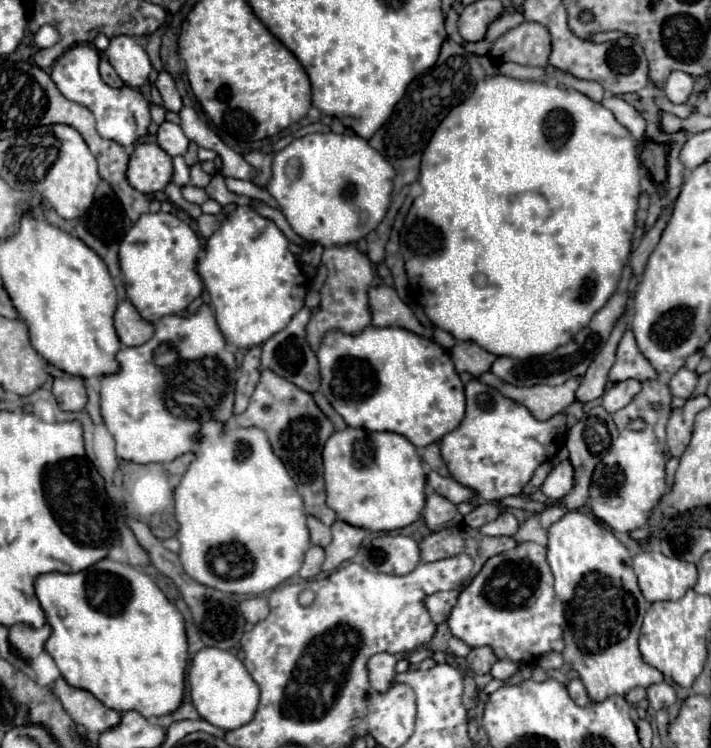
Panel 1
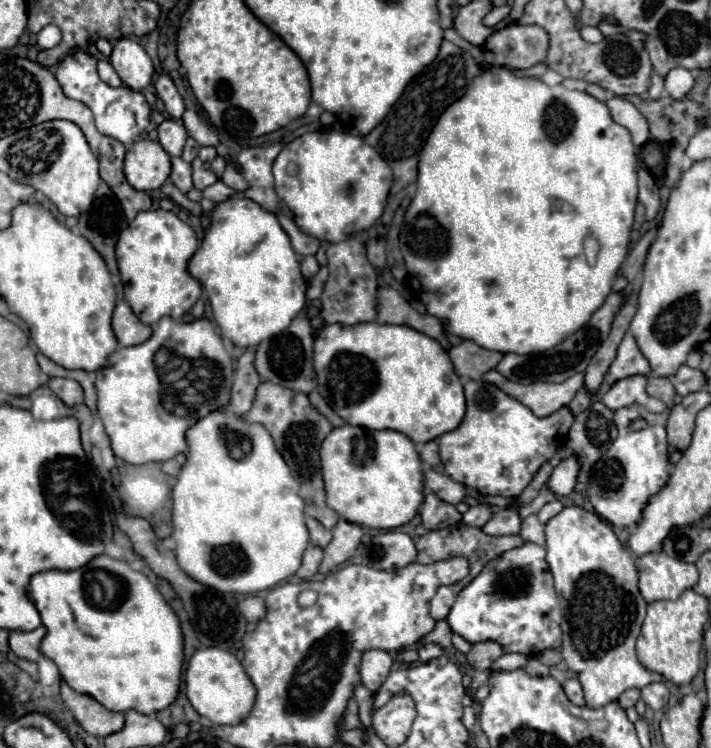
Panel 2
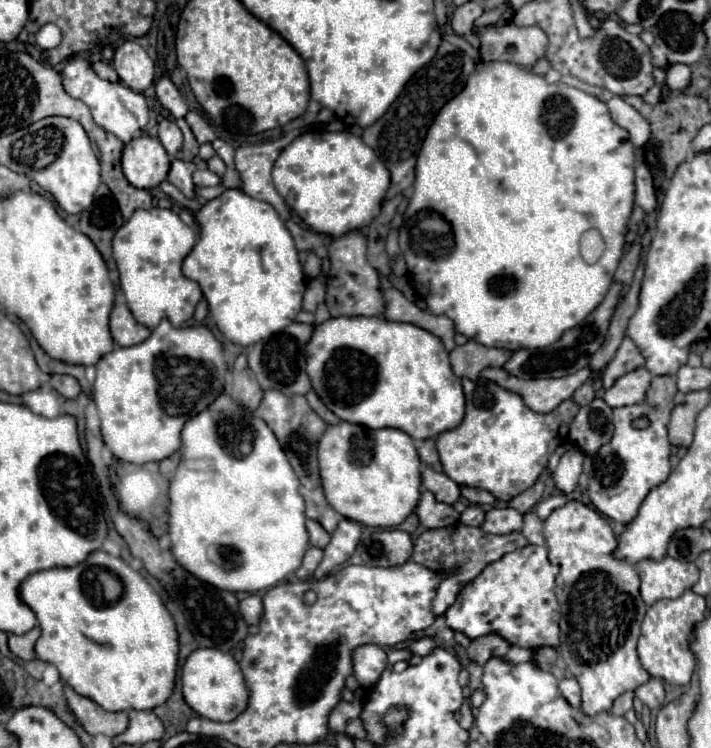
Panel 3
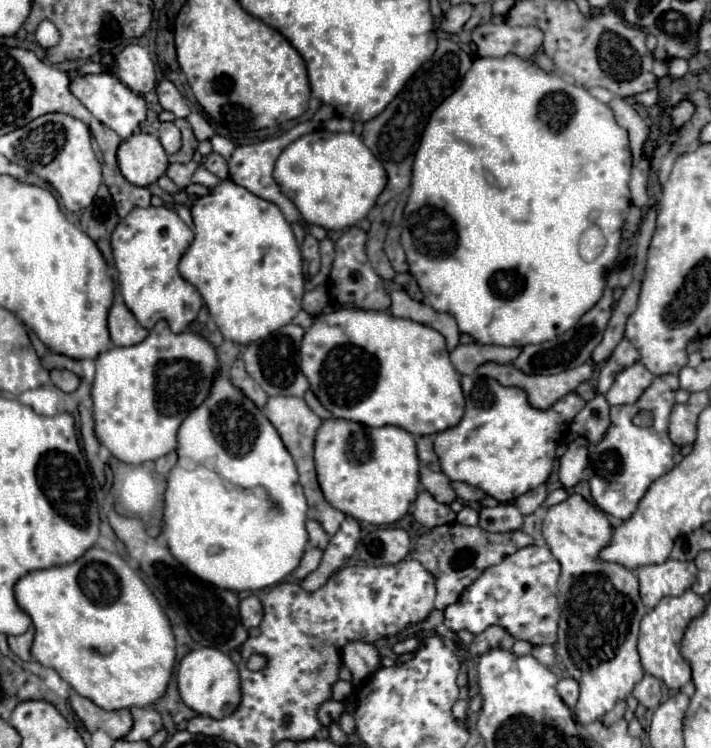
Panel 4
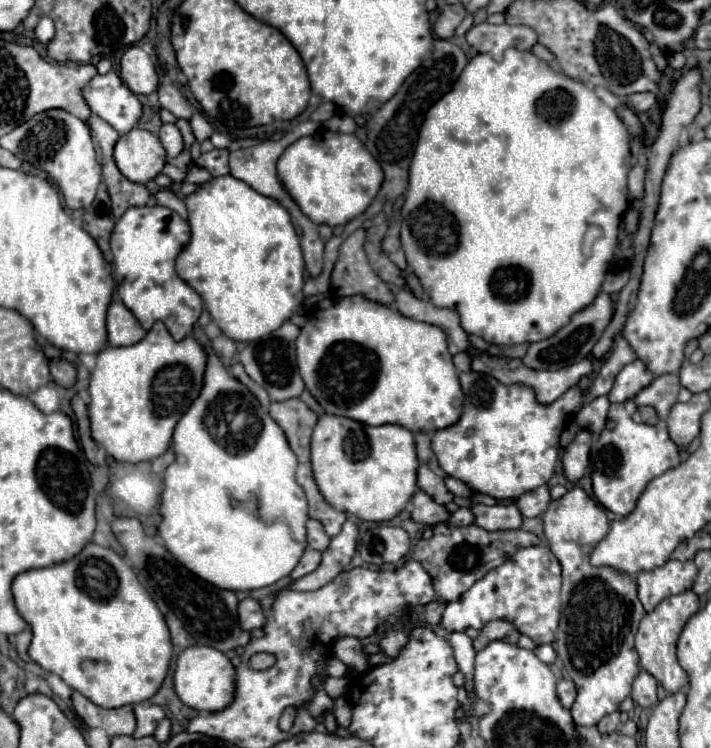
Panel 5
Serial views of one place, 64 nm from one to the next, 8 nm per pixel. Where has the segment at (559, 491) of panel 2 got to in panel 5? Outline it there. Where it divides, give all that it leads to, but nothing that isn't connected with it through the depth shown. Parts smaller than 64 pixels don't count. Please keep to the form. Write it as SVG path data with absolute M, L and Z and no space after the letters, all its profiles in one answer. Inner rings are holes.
M580 430L574 438L574 442L564 450L562 454L562 466L564 476L570 482L578 482L584 476L584 470L588 466L588 452L590 452L590 440L592 434L588 430Z

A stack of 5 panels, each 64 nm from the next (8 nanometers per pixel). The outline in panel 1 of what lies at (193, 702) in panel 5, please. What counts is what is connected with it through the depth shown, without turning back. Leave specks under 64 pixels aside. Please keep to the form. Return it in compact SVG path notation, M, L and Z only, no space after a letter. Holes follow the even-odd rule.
M202 648L192 660L188 678L192 702L206 722L222 730L236 730L254 718L260 700L260 688L232 652L220 648Z

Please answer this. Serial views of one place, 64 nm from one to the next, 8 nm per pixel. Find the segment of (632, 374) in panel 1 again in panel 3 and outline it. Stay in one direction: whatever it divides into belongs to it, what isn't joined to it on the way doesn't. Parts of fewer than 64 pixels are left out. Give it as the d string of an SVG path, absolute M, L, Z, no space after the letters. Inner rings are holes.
M626 336L624 342L620 344L616 356L612 358L612 362L602 370L602 384L604 388L610 388L620 376L638 370L644 366L644 356L640 354L640 350L636 348L636 344Z

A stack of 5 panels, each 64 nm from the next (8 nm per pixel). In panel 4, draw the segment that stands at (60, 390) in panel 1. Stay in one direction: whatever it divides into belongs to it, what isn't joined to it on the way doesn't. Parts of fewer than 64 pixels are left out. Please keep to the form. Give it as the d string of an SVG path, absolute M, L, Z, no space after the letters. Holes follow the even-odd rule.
M52 370L50 380L56 388L60 388L62 392L68 392L68 394L80 386L80 378L68 370Z

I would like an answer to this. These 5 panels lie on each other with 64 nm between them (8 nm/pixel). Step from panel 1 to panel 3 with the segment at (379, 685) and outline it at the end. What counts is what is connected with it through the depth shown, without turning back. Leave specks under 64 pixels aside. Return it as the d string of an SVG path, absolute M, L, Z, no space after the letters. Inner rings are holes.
M360 646L354 652L354 676L362 688L372 688L386 670L386 652L380 646Z

